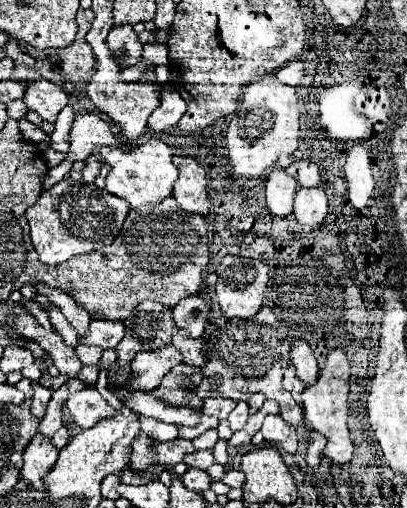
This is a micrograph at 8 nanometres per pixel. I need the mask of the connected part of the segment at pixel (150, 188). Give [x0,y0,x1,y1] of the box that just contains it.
[93,139,177,207]

